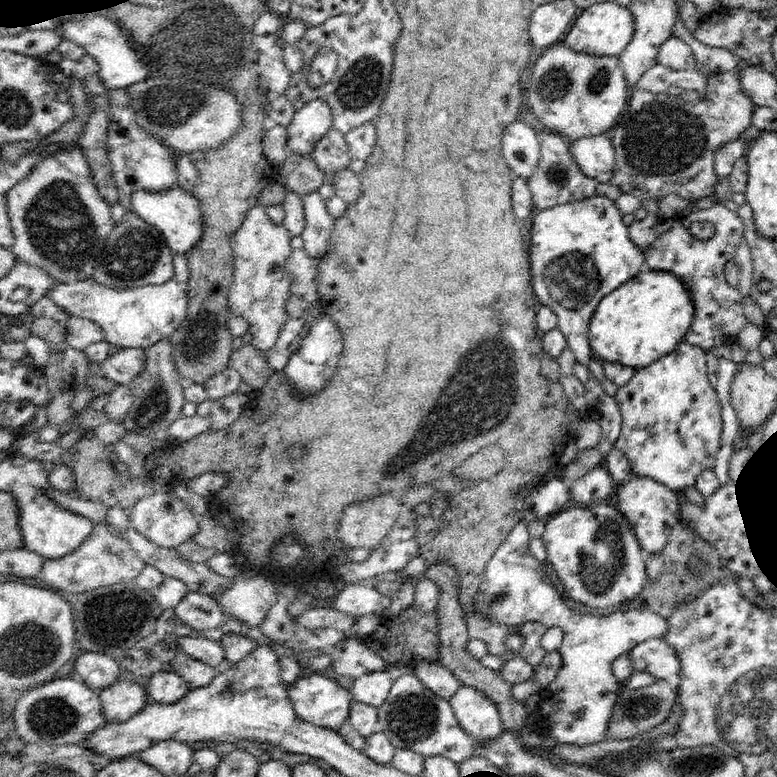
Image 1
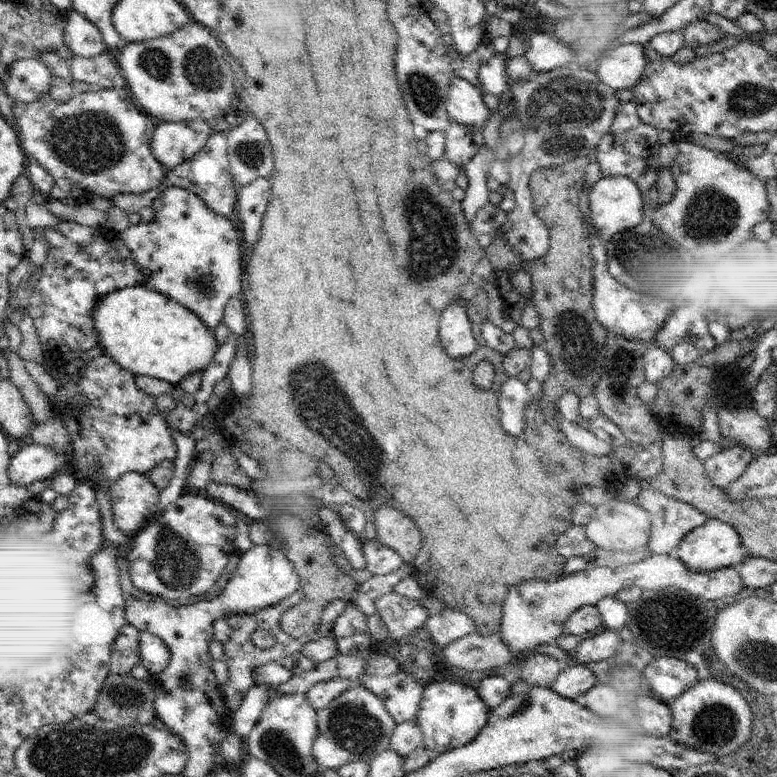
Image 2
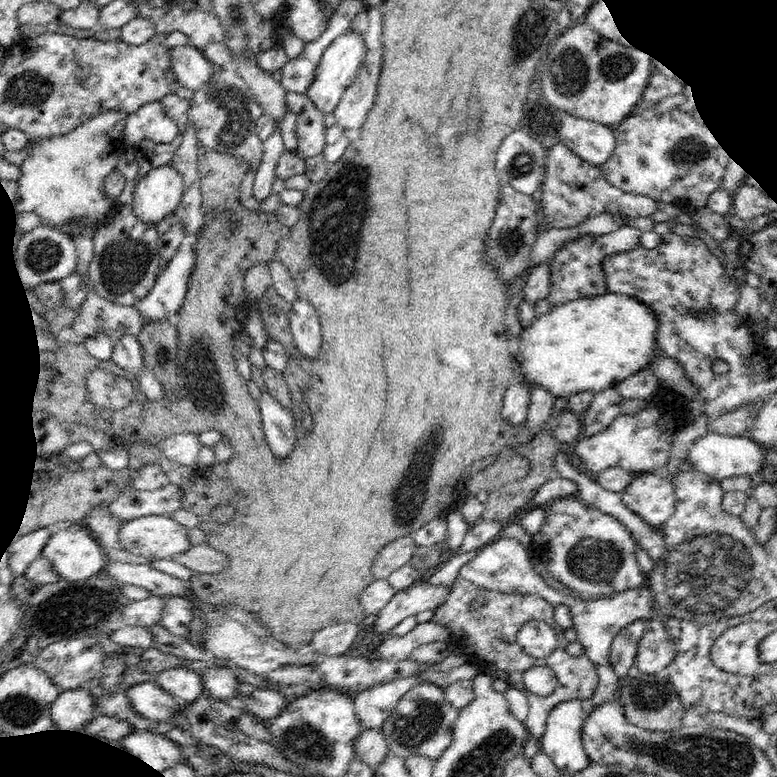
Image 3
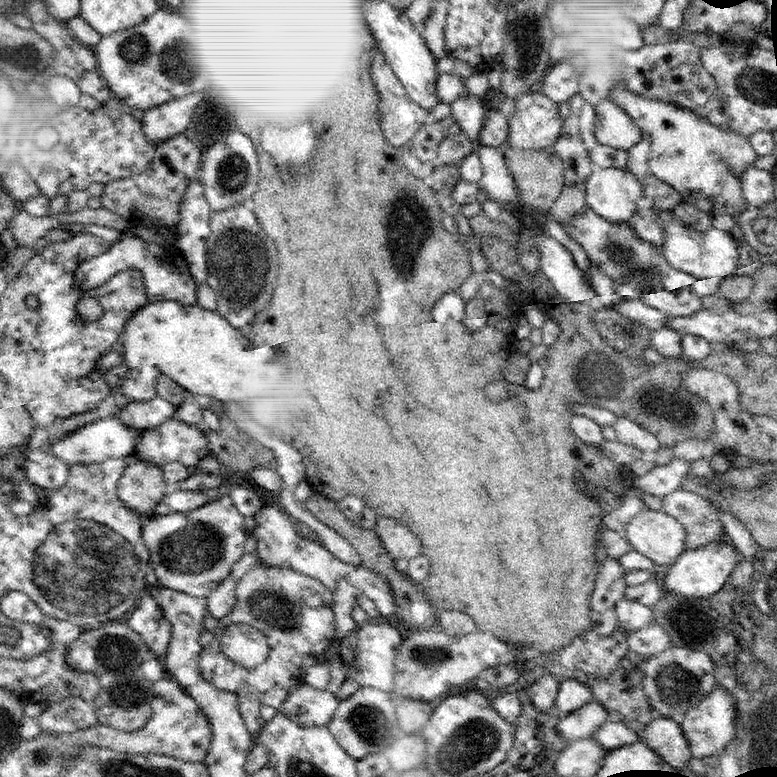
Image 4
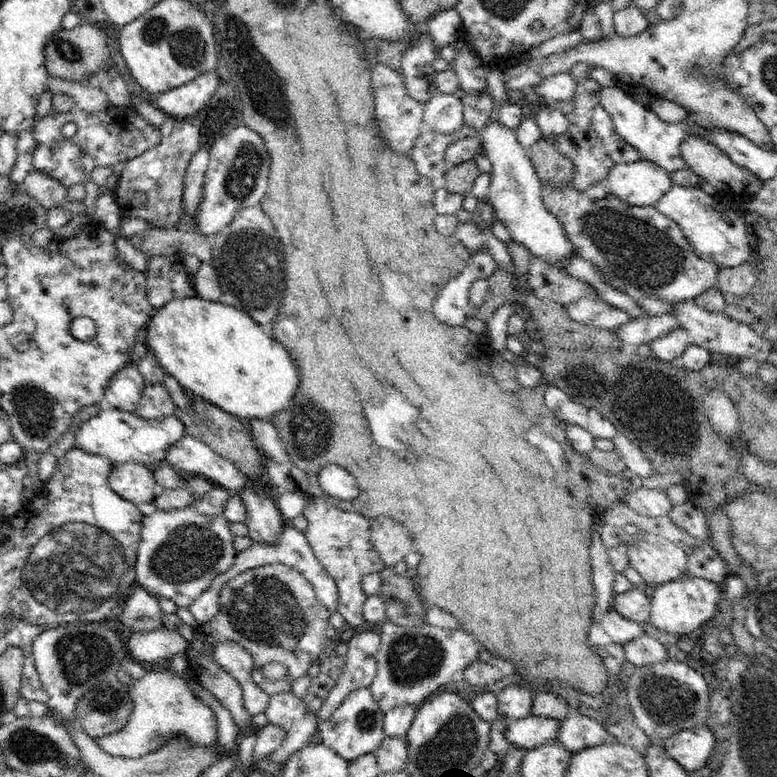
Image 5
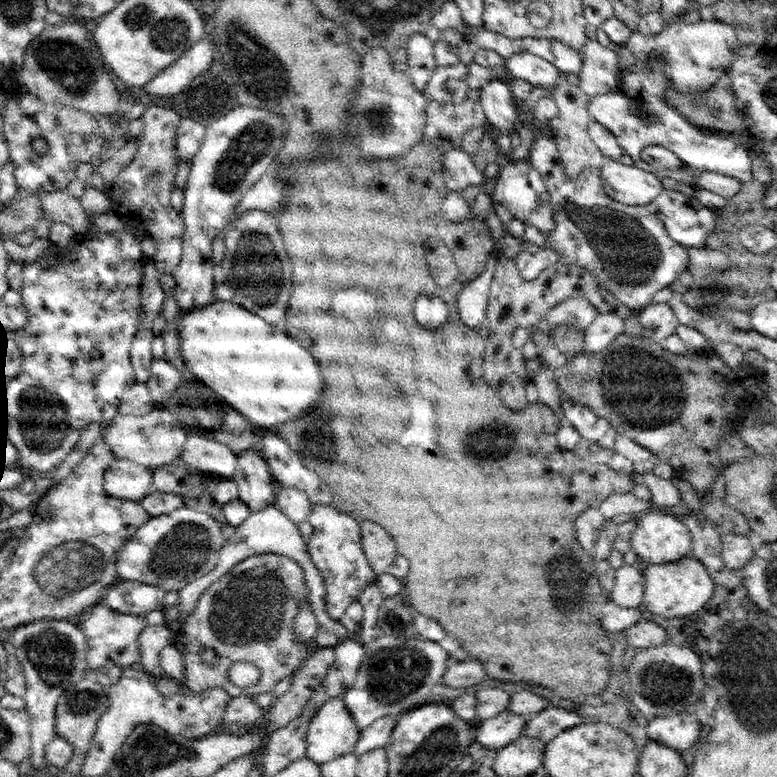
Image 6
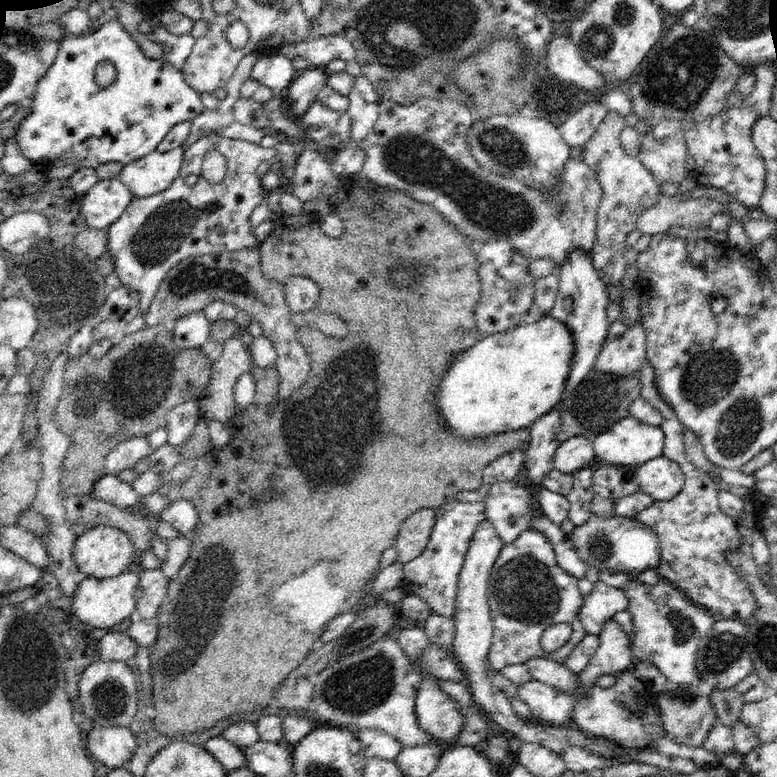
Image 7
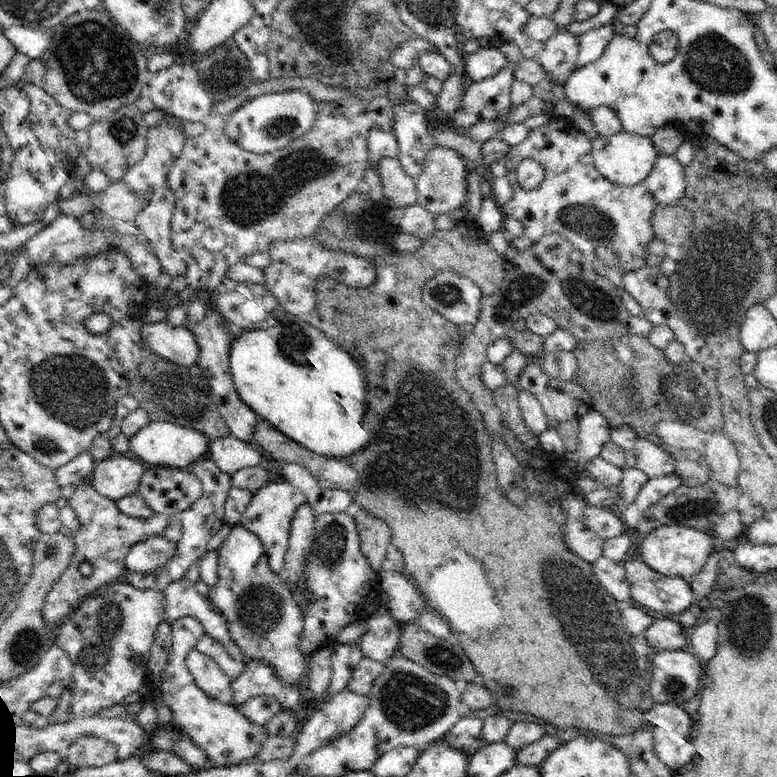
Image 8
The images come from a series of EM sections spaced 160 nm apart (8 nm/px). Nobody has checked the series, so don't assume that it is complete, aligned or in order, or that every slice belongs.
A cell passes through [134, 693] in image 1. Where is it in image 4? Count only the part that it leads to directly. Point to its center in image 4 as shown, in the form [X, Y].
[666, 736]

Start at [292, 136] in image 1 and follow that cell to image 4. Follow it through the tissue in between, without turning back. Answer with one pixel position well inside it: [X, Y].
[407, 53]

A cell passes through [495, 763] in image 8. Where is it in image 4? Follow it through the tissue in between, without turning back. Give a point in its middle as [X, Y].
[583, 723]

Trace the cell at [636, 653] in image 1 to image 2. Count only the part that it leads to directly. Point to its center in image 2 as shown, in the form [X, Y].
[124, 657]

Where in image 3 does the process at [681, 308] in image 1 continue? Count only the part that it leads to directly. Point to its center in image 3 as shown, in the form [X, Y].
[586, 345]

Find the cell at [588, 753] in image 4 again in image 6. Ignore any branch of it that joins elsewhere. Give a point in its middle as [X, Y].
[524, 756]

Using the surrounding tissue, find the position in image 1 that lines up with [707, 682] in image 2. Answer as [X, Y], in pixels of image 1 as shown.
[64, 678]

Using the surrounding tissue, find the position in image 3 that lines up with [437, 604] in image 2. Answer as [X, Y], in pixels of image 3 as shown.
[343, 619]

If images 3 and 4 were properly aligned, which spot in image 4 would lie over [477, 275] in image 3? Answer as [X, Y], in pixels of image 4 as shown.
[270, 286]

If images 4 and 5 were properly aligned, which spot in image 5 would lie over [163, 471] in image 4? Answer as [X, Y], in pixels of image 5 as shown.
[155, 478]

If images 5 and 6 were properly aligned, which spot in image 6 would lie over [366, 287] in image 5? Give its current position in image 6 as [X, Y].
[376, 281]

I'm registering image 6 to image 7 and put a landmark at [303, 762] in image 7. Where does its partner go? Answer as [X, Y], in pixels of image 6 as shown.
[444, 747]

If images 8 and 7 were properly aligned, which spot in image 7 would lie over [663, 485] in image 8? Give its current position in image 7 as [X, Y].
[112, 487]

